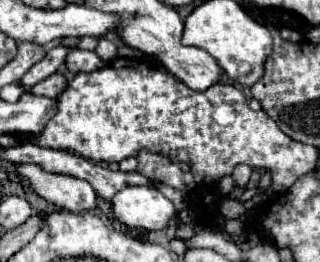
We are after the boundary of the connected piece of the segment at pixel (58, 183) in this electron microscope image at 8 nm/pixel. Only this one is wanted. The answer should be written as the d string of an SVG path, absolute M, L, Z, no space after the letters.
M18 164L16 170L30 180L38 196L46 198L58 208L70 212L88 212L96 208L96 192L86 180L62 174L50 174L36 164Z

